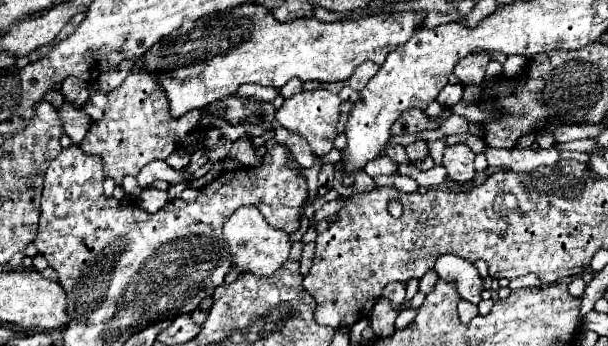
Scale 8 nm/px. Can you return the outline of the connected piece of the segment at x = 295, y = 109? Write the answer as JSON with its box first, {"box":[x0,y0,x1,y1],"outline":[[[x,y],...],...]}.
{"box":[276,89,342,155],"outline":[[[316,89],[316,91],[300,91],[288,99],[284,99],[284,105],[276,111],[278,123],[288,129],[290,133],[300,133],[314,155],[326,155],[334,149],[334,139],[338,135],[336,125],[340,117],[340,103],[342,99],[328,89]]]}

